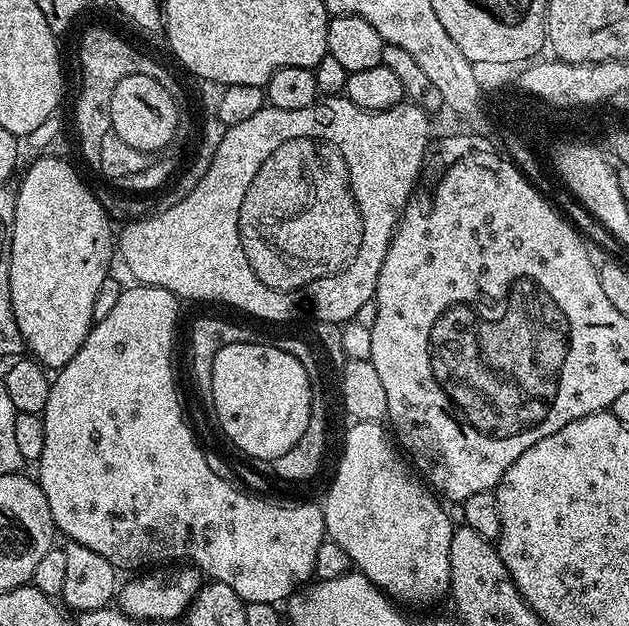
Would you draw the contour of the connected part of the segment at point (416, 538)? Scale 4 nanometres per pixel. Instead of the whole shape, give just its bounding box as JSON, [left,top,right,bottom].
[323,422,455,609]

